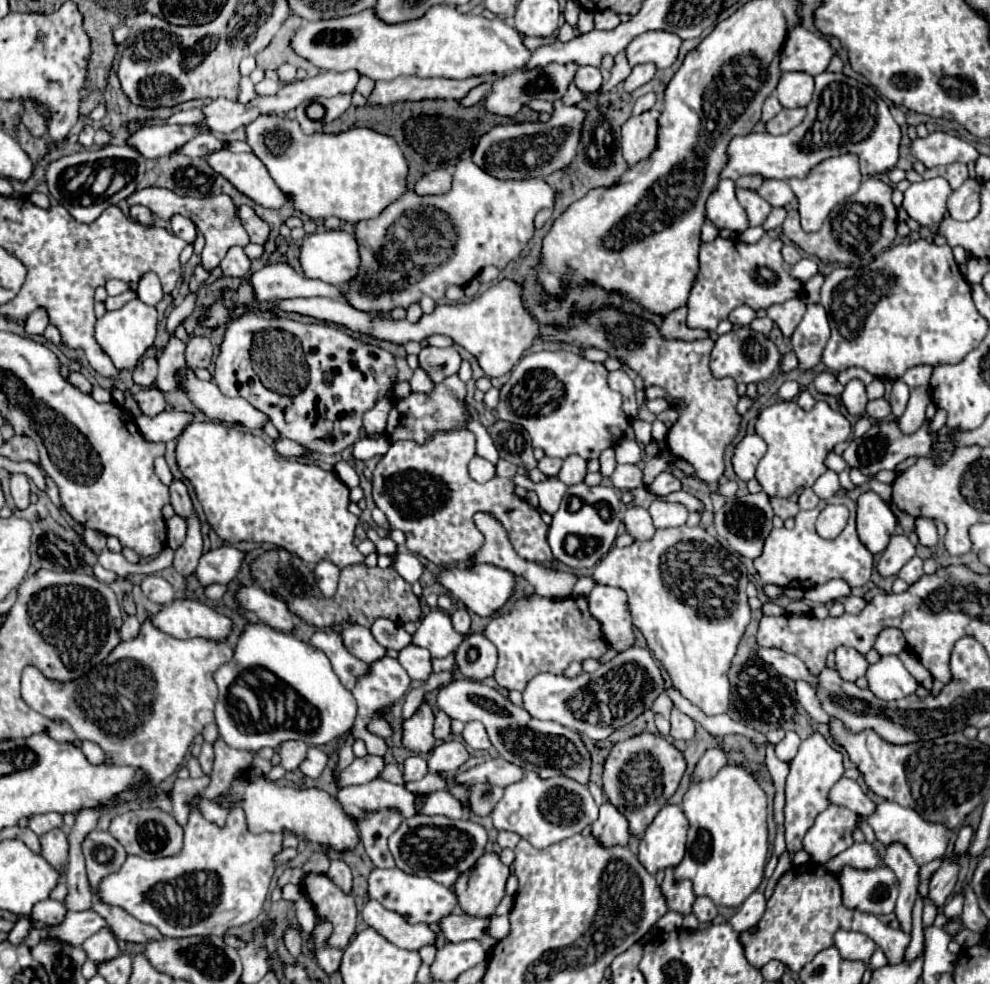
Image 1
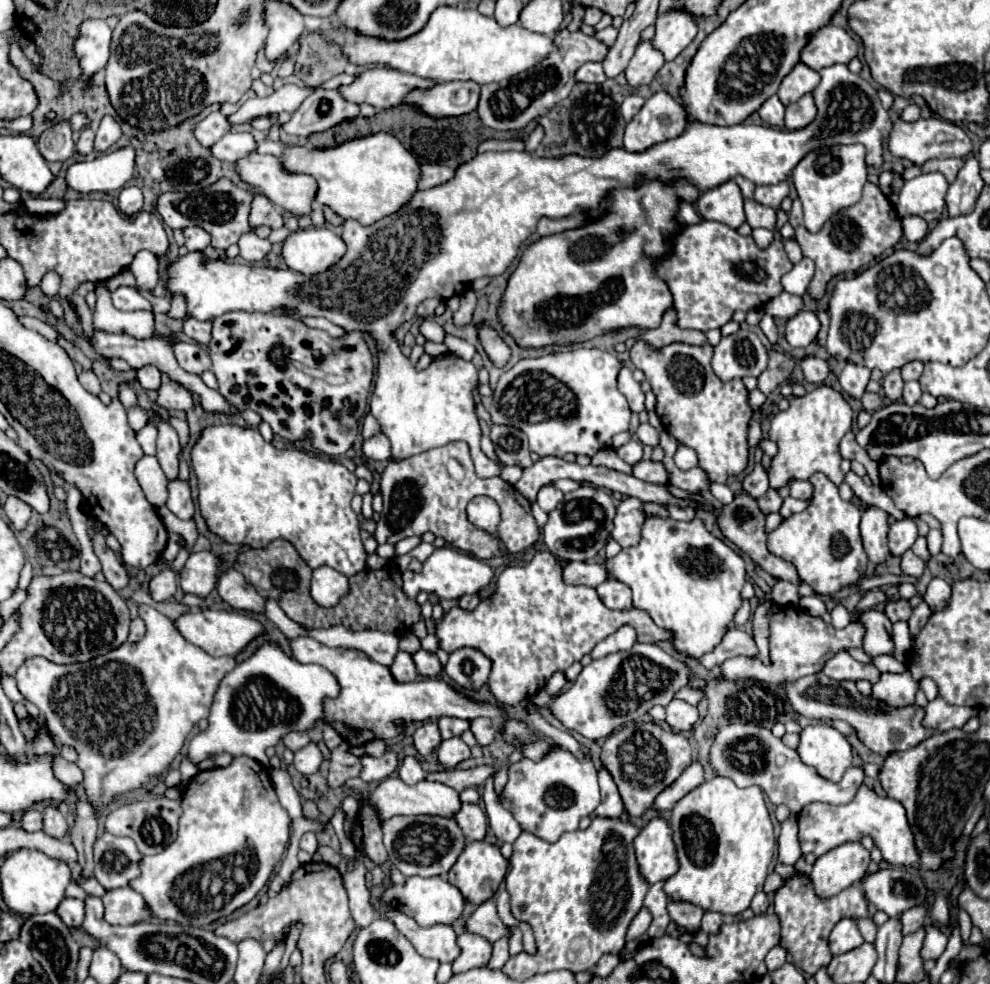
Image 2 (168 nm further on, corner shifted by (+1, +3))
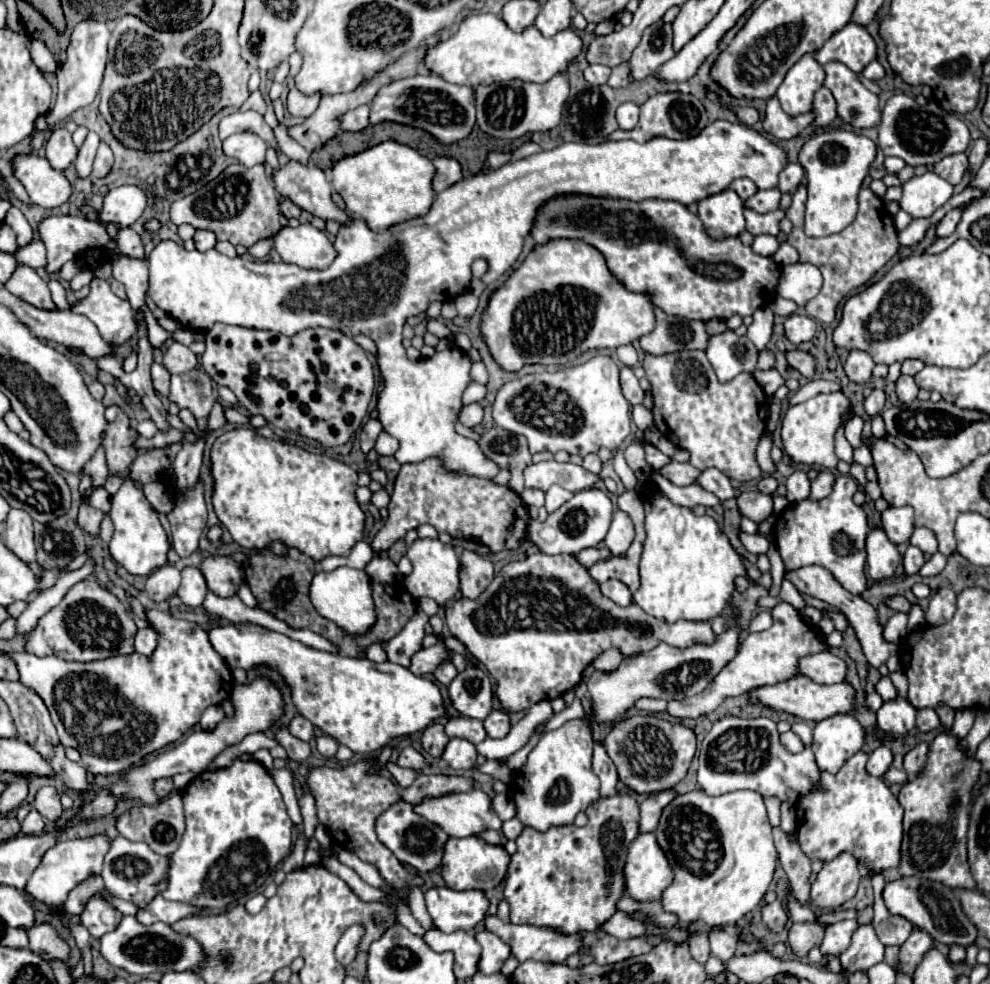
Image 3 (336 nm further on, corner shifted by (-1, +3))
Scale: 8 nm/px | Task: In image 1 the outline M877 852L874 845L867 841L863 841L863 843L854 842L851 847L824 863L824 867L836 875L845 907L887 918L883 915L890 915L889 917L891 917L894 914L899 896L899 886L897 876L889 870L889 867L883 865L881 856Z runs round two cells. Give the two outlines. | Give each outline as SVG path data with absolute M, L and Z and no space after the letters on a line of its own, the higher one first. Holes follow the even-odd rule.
M863 841L863 843L854 842L851 847L839 853L839 855L830 859L827 863L824 863L824 867L834 874L846 866L859 870L876 869L876 867L883 865L881 856L877 852L874 845L867 841Z
M880 865L876 869L859 870L846 866L835 875L845 907L881 918L893 916L899 886L897 876L889 867Z

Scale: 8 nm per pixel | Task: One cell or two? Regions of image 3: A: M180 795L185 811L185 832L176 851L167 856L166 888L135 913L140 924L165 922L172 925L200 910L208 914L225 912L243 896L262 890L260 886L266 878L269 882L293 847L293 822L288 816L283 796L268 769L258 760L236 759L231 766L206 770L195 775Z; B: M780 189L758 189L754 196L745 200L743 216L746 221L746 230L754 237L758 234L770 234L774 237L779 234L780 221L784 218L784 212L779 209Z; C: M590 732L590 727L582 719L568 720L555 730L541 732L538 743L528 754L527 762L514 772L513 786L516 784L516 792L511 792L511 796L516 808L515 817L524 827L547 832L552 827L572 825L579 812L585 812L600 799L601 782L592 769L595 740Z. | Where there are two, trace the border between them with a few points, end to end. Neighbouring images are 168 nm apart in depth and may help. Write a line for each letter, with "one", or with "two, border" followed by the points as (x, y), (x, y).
A: two, border (159, 895), (166, 899), (188, 903), (199, 910)
B: two, border (745, 207), (752, 207), (761, 212), (778, 209)
C: one

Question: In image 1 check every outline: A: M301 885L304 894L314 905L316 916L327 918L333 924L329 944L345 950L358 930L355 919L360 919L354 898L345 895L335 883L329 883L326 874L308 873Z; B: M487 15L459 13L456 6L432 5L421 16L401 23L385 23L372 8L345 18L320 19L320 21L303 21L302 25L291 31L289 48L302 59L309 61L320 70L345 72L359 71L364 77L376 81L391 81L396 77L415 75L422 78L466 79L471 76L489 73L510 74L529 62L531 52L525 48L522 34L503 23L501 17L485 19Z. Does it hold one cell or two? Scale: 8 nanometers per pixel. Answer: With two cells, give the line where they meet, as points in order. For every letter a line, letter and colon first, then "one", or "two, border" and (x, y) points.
A: one
B: one

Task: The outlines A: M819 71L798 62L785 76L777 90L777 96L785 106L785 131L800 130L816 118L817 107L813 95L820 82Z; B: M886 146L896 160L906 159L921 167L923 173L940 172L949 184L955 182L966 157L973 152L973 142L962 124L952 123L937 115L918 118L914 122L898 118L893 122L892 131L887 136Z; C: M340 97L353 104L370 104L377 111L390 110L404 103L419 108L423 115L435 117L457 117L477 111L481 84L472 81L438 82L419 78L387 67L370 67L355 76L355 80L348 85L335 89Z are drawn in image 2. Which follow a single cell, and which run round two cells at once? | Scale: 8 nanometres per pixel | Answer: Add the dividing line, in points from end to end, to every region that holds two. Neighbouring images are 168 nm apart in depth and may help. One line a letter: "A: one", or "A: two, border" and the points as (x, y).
A: two, border (812, 93), (808, 92), (802, 95), (785, 107)
B: two, border (964, 159), (954, 156), (930, 158), (921, 167)
C: two, border (435, 83), (424, 88), (414, 87), (401, 100), (402, 102)

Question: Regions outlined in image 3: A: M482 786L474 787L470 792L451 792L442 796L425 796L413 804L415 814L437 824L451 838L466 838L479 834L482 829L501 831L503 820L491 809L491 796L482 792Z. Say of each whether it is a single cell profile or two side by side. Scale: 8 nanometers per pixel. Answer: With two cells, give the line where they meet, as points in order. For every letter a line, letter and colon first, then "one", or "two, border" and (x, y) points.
A: one

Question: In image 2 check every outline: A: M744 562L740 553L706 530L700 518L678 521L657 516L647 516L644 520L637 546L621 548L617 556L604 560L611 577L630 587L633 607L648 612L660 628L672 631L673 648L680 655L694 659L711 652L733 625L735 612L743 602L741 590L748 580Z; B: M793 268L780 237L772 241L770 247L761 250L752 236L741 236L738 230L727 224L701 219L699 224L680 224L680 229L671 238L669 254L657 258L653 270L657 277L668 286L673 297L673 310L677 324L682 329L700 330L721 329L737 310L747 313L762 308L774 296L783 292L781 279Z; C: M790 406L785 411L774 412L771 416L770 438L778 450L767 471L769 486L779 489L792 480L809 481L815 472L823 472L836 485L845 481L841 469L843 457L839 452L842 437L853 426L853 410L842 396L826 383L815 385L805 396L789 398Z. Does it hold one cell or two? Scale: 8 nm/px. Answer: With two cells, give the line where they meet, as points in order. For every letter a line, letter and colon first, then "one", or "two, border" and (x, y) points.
A: one
B: one
C: one

